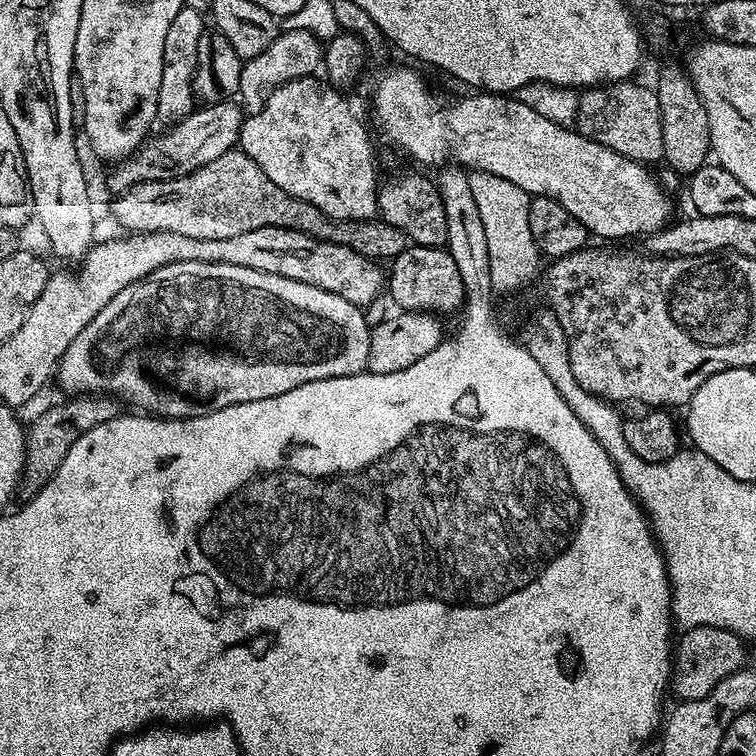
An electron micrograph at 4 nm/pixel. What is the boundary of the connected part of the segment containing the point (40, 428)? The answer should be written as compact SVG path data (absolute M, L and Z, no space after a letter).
M80 394L77 395L75 398L69 399L72 400L66 404L56 404L53 406L53 408L48 408L45 410L44 413L41 414L40 417L37 418L36 421L33 422L31 425L30 423L27 425L26 428L26 439L28 442L28 449L26 450L26 458L24 459L24 479L22 481L22 492L25 492L25 497L31 498L36 495L36 491L41 488L46 481L48 481L52 475L58 470L58 466L62 466L62 458L66 458L66 454L70 450L70 446L74 446L74 442L77 440L77 438L82 435L83 432L86 430L90 430L94 426L102 426L102 422L110 422L113 418L115 418L118 415L121 415L122 412L122 404L117 397L110 396L107 394Z

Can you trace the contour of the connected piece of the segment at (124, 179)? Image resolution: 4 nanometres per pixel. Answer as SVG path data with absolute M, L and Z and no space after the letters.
M220 98L214 103L217 104L209 108L197 107L188 116L181 117L175 126L168 126L161 136L153 135L145 140L127 160L119 161L113 167L116 169L107 173L109 193L124 193L143 180L168 180L172 176L184 176L206 166L206 162L214 162L214 158L222 158L222 154L237 147L246 119L243 107L232 98Z

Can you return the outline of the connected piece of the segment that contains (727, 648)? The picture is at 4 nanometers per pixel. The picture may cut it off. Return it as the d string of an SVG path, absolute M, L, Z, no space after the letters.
M698 626L697 628L687 629L683 633L684 637L679 637L678 643L674 648L674 659L672 662L672 675L670 677L671 691L676 691L676 700L683 702L686 700L701 700L706 698L730 674L734 674L746 663L746 651L744 652L745 641L736 636L730 630L722 630L714 626Z

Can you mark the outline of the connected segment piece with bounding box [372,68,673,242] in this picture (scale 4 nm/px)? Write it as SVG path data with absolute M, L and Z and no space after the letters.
M392 68L389 72L384 72L376 80L376 89L372 92L372 108L376 111L376 120L380 123L382 131L388 135L388 140L392 144L397 144L402 151L408 156L413 156L420 164L436 164L435 166L444 166L451 162L453 165L459 166L465 170L472 172L489 172L490 174L498 174L500 178L506 178L508 182L514 182L514 186L518 186L522 190L528 192L529 197L535 198L545 196L554 202L558 202L562 206L566 206L566 210L570 210L570 214L574 214L574 218L578 218L578 222L582 222L582 226L586 226L586 230L593 237L601 236L601 241L612 242L608 240L624 240L627 236L647 237L649 234L659 232L673 219L672 204L668 201L669 193L663 184L655 175L651 176L649 169L645 165L640 164L637 160L626 158L622 154L618 154L614 150L610 150L606 146L602 146L598 142L594 142L588 136L581 134L579 130L573 130L571 127L559 124L558 122L550 122L550 118L542 118L542 114L537 114L534 110L530 110L530 106L522 106L522 102L513 98L508 94L468 94L472 96L460 96L457 100L447 100L444 96L439 96L418 73L412 68Z

